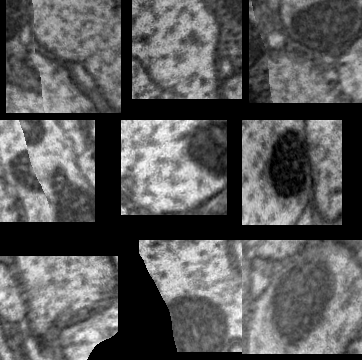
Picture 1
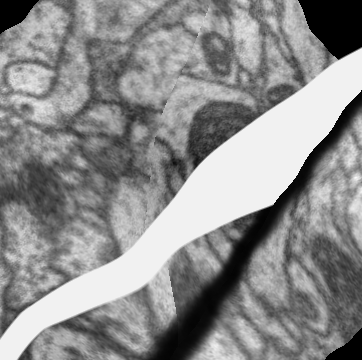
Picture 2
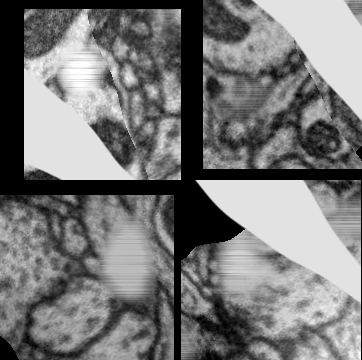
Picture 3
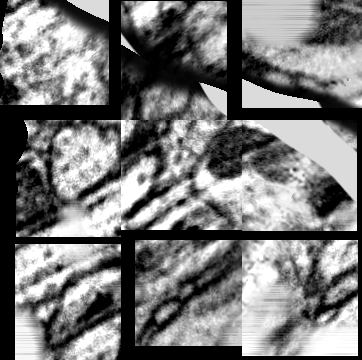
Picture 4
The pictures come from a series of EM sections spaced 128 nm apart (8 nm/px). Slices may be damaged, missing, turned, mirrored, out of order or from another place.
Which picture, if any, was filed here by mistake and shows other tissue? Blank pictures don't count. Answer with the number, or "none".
1

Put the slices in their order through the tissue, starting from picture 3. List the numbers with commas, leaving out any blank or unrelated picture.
3, 4, 2

